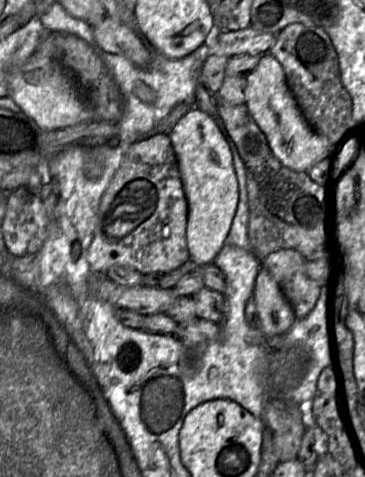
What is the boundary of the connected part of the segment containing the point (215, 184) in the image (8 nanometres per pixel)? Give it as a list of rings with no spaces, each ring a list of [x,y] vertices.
[[[197,107],[180,118],[169,136],[188,202],[186,240],[190,260],[200,266],[211,264],[226,243],[239,201],[232,153],[215,120]]]

